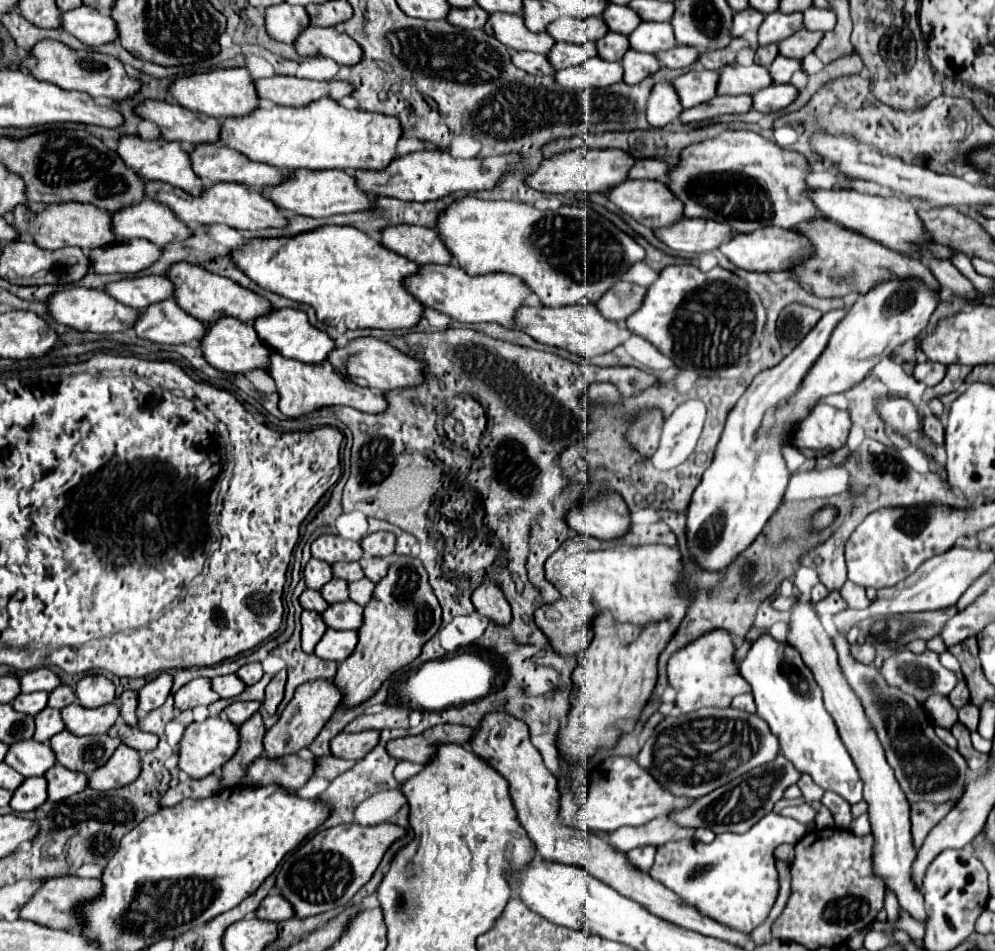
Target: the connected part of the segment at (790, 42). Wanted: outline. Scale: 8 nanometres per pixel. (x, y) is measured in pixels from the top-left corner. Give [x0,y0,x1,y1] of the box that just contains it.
[779,29,823,59]

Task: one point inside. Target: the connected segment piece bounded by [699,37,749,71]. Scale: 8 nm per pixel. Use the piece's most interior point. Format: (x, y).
(714, 60)

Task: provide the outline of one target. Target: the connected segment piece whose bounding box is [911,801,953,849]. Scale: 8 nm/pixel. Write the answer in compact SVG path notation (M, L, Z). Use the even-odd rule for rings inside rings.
M929 801L911 803L911 831L915 849L919 849L927 837L927 833L953 809L953 801L949 805L931 805Z

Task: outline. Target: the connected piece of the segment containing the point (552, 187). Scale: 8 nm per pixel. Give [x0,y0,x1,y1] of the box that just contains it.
[527,149,639,193]

